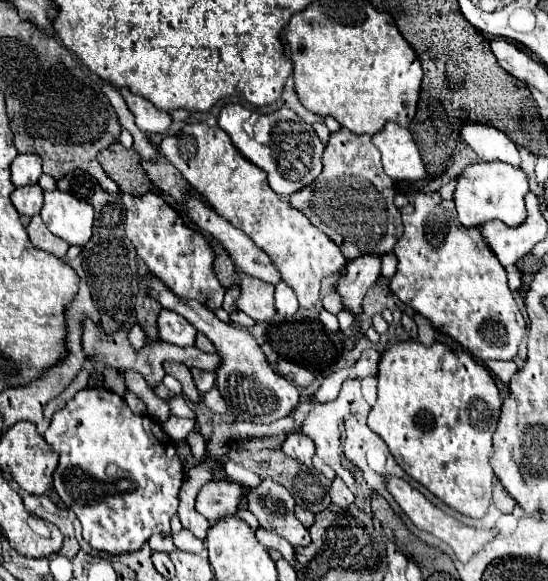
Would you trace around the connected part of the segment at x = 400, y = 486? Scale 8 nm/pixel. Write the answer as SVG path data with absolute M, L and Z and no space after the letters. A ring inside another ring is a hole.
M386 475L386 487L388 487L388 491L392 493L392 497L394 497L394 501L400 505L400 509L410 517L410 521L418 527L418 529L422 529L422 531L426 531L426 533L430 533L430 535L436 535L440 541L444 541L446 545L450 545L452 547L452 551L456 553L456 557L460 559L460 561L468 561L480 547L484 547L490 539L494 539L496 537L496 531L482 531L482 529L474 529L474 527L466 527L466 525L462 525L462 523L458 523L454 517L450 517L450 515L446 515L444 511L440 511L436 505L432 505L418 489L414 489L410 483L406 483L404 479L400 479L400 477L394 477L394 475Z

